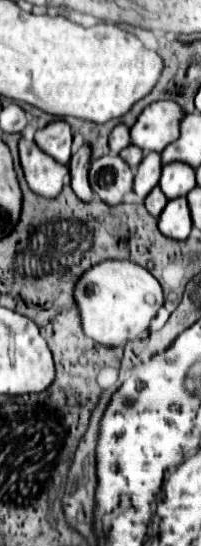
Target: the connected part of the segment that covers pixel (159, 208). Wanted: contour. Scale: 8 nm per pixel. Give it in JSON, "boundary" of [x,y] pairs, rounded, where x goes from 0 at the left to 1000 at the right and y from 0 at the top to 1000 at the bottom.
{"boundary":[[[771,341],[771,344],[741,352],[731,366],[721,366],[721,377],[731,377],[741,392],[751,392],[751,396],[771,396],[771,399],[791,399],[791,392],[801,392],[801,388],[811,388],[811,381],[821,381],[821,374],[831,374],[821,355],[801,352],[801,344],[791,344],[791,341]]]}

